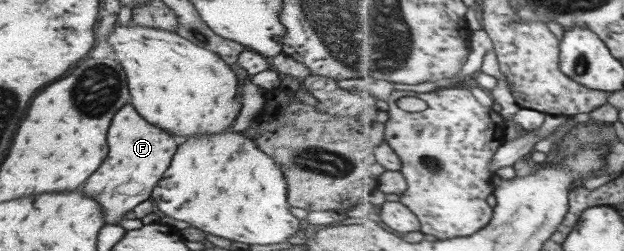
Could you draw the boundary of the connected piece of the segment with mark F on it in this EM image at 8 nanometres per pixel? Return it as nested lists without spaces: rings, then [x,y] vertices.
[[[125,104],[113,116],[107,130],[109,152],[99,168],[85,180],[77,192],[93,198],[104,214],[104,224],[119,224],[123,214],[149,198],[151,190],[167,170],[167,164],[177,148],[178,140],[167,131],[158,129],[138,116],[137,111]]]

